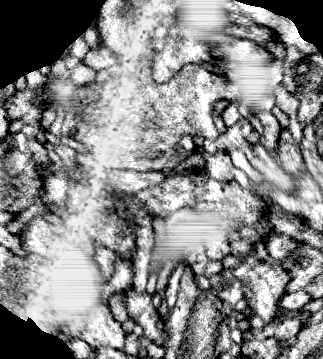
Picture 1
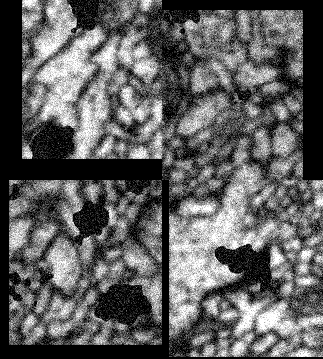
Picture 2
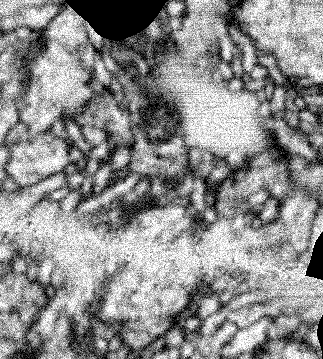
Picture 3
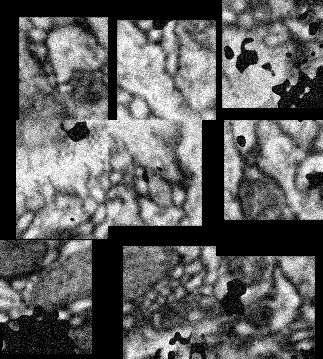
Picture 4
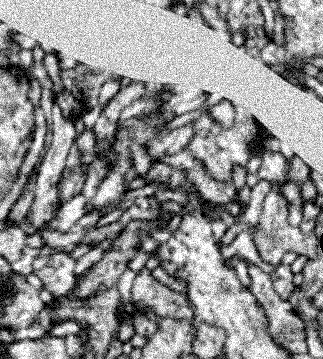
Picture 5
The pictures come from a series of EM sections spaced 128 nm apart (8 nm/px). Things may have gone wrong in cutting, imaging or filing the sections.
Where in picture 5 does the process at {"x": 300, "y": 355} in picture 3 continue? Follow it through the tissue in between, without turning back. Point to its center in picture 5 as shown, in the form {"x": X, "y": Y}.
{"x": 193, "y": 258}

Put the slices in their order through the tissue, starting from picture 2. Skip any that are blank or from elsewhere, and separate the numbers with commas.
2, 3, 5, 1, 4

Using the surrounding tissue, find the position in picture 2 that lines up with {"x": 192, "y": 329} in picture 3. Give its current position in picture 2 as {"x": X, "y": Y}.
{"x": 201, "y": 341}

